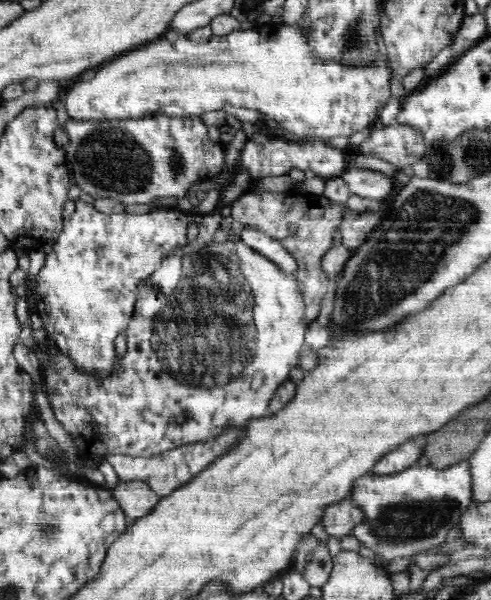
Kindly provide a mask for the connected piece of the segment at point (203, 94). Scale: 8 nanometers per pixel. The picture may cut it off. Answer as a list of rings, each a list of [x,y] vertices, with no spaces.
[[[272,22],[260,24],[260,32],[258,30],[235,31],[228,33],[227,36],[212,35],[208,40],[200,43],[188,41],[180,36],[176,42],[167,42],[163,37],[148,42],[145,46],[135,48],[134,50],[125,52],[114,57],[110,62],[105,62],[96,69],[96,76],[88,82],[76,79],[76,83],[68,94],[66,94],[66,112],[71,120],[90,120],[97,119],[137,119],[146,115],[166,115],[170,117],[194,117],[203,113],[222,111],[225,106],[230,105],[234,108],[248,108],[258,110],[262,114],[270,116],[276,121],[282,129],[296,134],[297,137],[326,137],[334,138],[334,136],[350,137],[356,131],[367,128],[370,122],[374,122],[374,112],[378,106],[384,106],[392,96],[390,92],[390,74],[388,74],[388,62],[378,62],[372,68],[344,68],[338,64],[322,64],[322,59],[318,59],[316,53],[310,47],[310,37],[304,35],[304,30],[297,24],[273,24]]]

